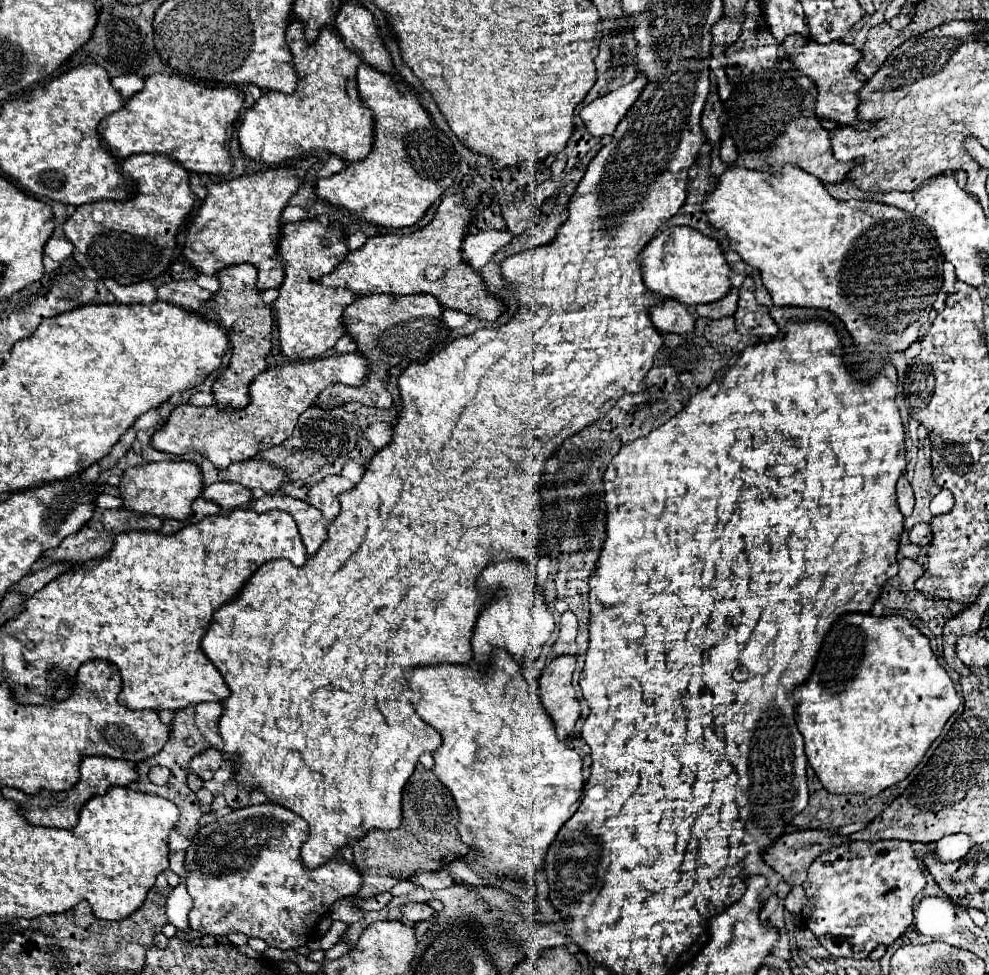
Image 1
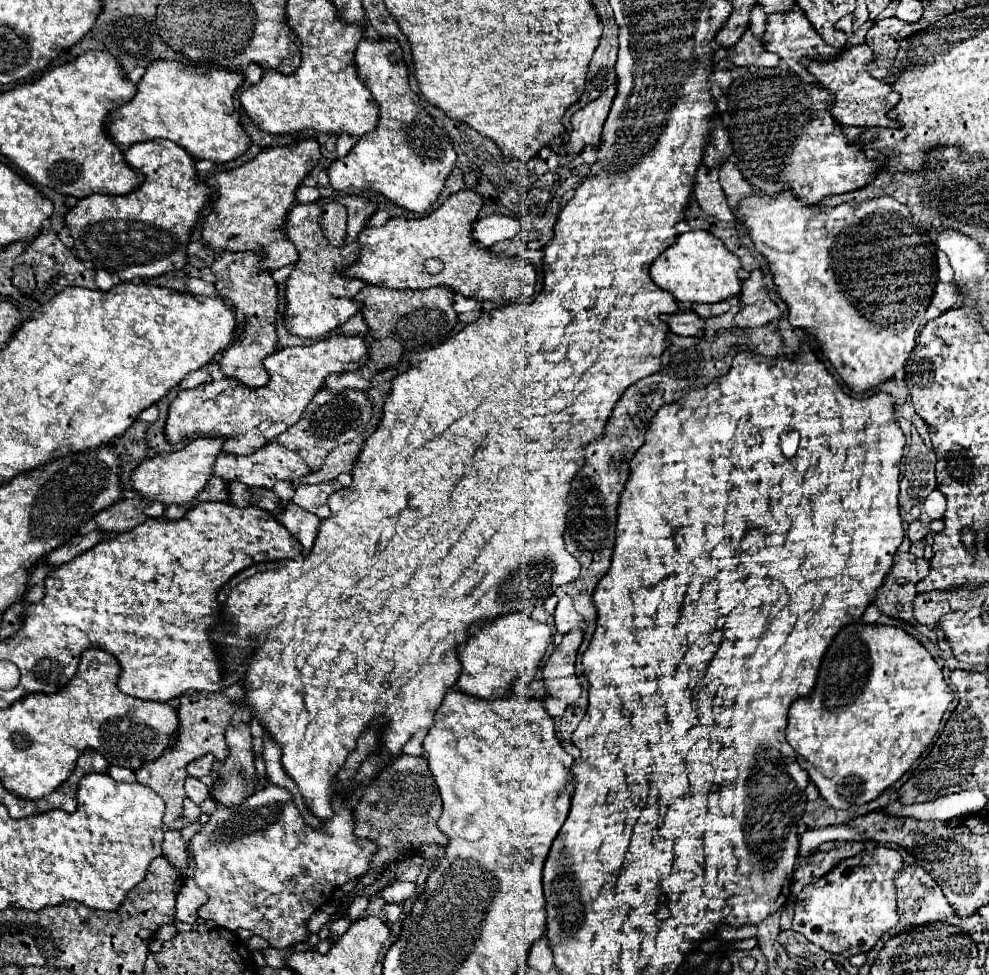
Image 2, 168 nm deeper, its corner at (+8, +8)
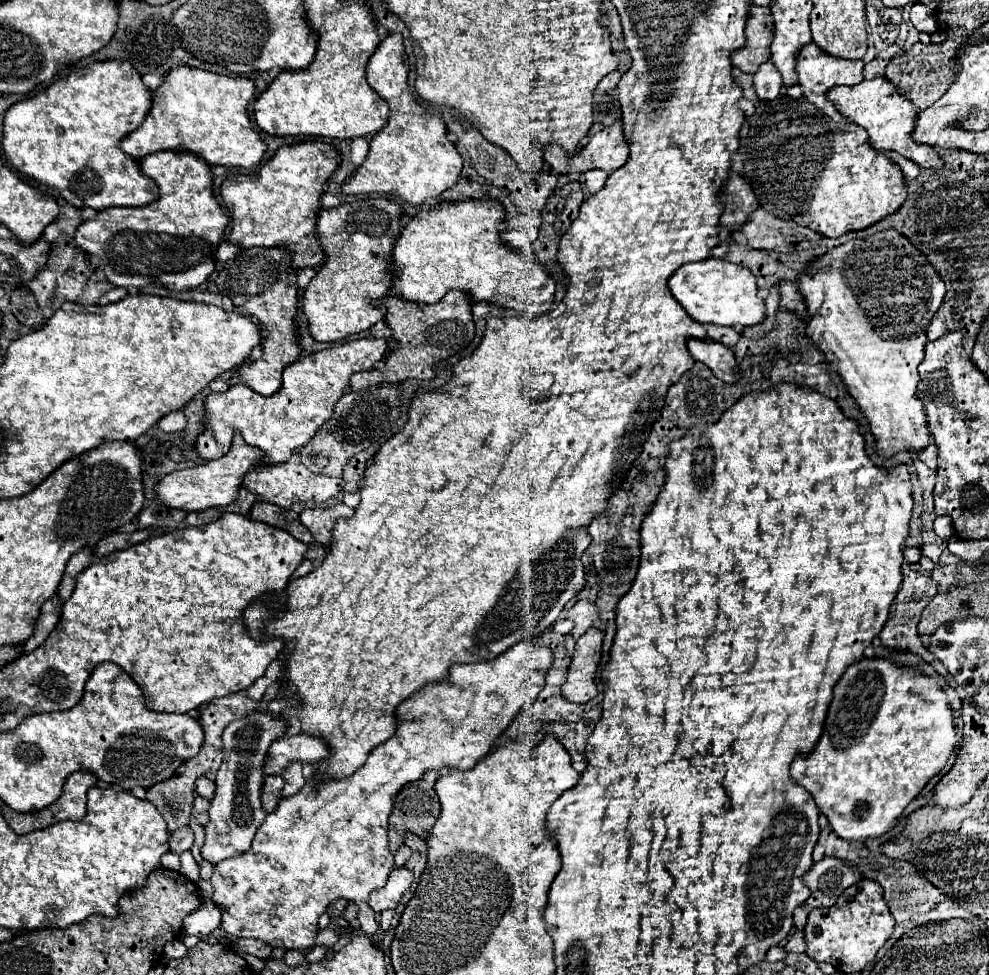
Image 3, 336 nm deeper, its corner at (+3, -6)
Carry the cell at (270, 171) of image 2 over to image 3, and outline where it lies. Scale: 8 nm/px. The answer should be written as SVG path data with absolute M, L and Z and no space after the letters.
M304 141L298 145L286 145L282 147L268 163L262 165L258 173L252 175L240 175L236 179L226 179L222 183L222 199L232 201L232 215L230 215L230 231L228 241L238 243L240 249L250 247L284 247L292 251L292 265L296 269L306 267L318 267L324 261L324 253L320 243L316 241L316 215L320 211L320 195L324 193L324 185L332 171L338 167L338 153L330 143L324 141Z

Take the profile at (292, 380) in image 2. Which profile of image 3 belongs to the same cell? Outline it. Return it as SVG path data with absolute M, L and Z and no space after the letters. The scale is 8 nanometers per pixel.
M354 339L304 355L284 369L282 387L272 397L262 397L244 383L238 383L224 393L210 393L204 405L204 427L194 447L196 453L202 459L220 459L228 453L234 431L238 431L248 445L264 451L262 463L278 465L288 461L290 455L300 445L308 443L318 427L332 417L336 399L348 389L350 377L356 371L370 371L386 349L386 339Z

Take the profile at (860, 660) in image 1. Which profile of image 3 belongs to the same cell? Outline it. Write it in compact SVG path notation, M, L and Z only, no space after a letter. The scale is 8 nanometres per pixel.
M862 657L852 663L834 687L824 731L810 753L796 755L790 765L790 777L812 793L820 811L828 817L832 831L842 839L866 839L884 835L904 807L922 791L922 787L946 765L950 753L958 747L954 713L944 689L916 667L896 665L884 657Z

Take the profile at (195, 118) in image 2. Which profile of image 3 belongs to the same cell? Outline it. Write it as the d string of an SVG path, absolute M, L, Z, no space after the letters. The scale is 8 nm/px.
M176 67L168 71L162 85L152 95L152 109L144 123L120 141L120 149L132 159L142 159L156 151L188 151L202 157L208 165L256 167L266 145L262 143L246 111L254 97L250 79L222 77L196 67Z

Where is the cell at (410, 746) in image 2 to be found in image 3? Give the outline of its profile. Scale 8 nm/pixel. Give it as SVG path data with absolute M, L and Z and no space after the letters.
M520 641L492 661L454 664L444 683L430 683L426 689L420 689L418 695L412 695L398 705L394 735L376 745L370 751L368 761L352 777L330 779L322 785L316 785L316 777L308 779L294 797L282 799L276 811L266 815L248 851L212 865L214 873L210 885L214 887L212 901L222 909L220 929L236 937L258 939L274 949L312 949L318 935L318 917L326 913L326 907L332 901L350 899L356 901L359 909L360 929L374 935L378 923L369 907L369 896L374 889L386 885L394 865L394 857L388 851L386 823L396 793L404 783L420 779L430 767L470 769L476 765L492 749L514 715L538 699L552 661L554 653L550 647L542 647L536 641Z

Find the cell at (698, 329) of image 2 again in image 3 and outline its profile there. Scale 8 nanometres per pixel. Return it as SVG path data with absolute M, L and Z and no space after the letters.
M688 339L688 351L696 361L708 365L724 383L736 381L736 359L726 345L712 339Z

